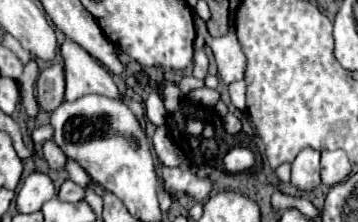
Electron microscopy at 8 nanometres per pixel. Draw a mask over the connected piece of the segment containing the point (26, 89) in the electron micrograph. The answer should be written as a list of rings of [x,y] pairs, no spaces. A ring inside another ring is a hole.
[[[31,60],[25,66],[25,70],[23,70],[23,74],[21,74],[19,82],[17,82],[19,84],[19,92],[21,92],[21,104],[23,104],[23,108],[25,108],[29,118],[37,118],[37,114],[39,114],[39,104],[37,104],[37,98],[35,98],[37,76],[39,76],[37,64],[35,64],[35,60]]]

